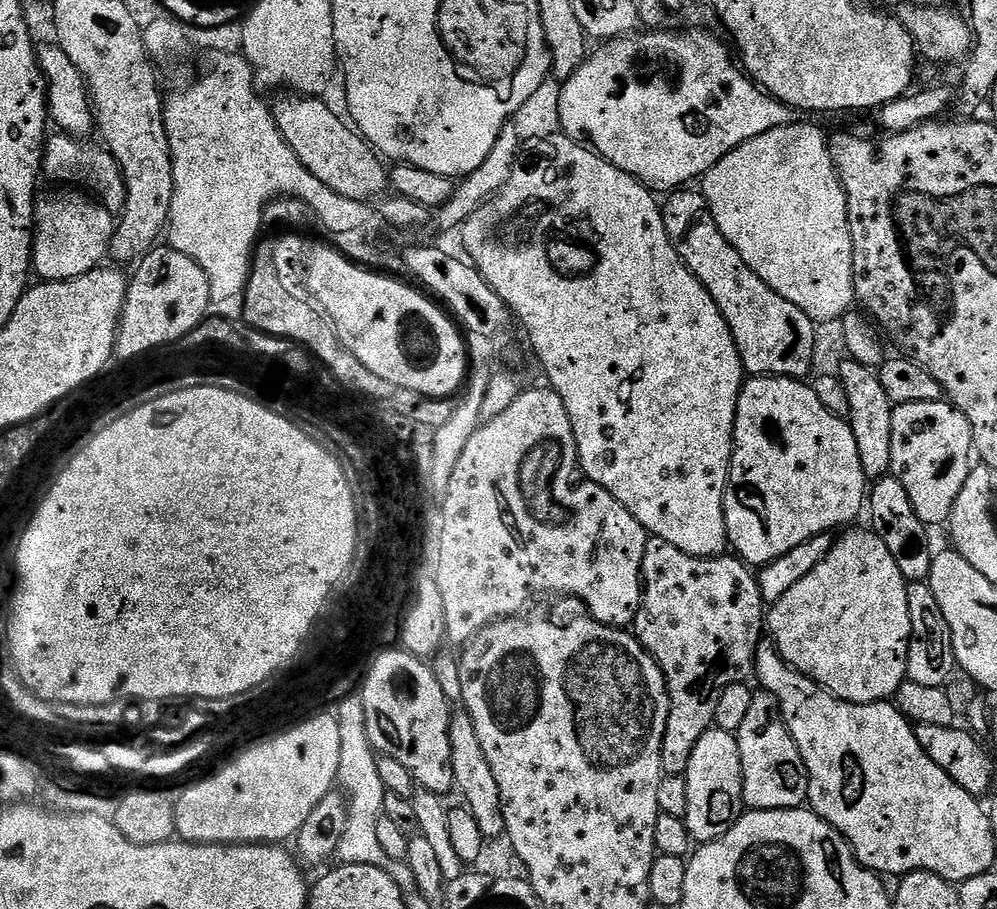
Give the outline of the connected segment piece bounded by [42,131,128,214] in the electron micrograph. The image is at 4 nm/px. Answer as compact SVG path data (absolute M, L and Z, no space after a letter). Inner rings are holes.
M57 131L55 135L49 135L44 142L43 175L49 176L52 180L61 180L64 183L61 185L75 186L91 194L110 213L123 213L128 193L126 182L120 169L120 163L114 159L107 147L99 143L98 145L91 144L93 141L88 138L69 136L67 132Z

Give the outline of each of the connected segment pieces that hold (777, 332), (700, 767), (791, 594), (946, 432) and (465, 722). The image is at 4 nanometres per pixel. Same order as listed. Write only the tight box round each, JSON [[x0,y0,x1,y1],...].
[[663,190,817,377],[683,726,746,845],[766,526,912,704],[890,399,973,526],[450,710,505,838]]

